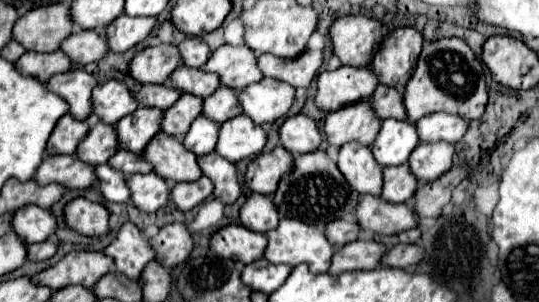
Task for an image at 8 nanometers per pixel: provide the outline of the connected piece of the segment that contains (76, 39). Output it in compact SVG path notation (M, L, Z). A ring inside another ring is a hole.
M95 29L73 33L61 43L61 51L65 51L71 57L71 61L77 65L101 61L109 53L107 35Z

